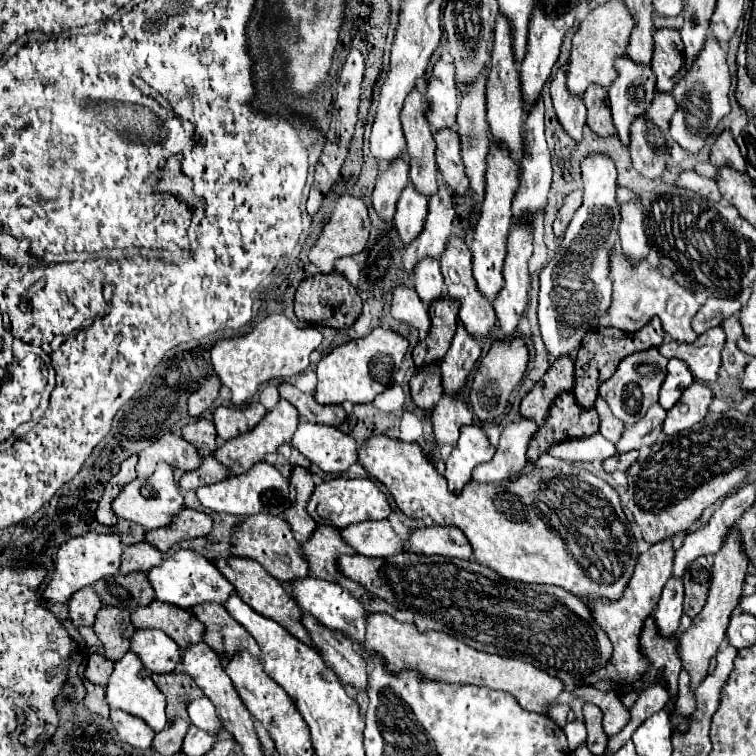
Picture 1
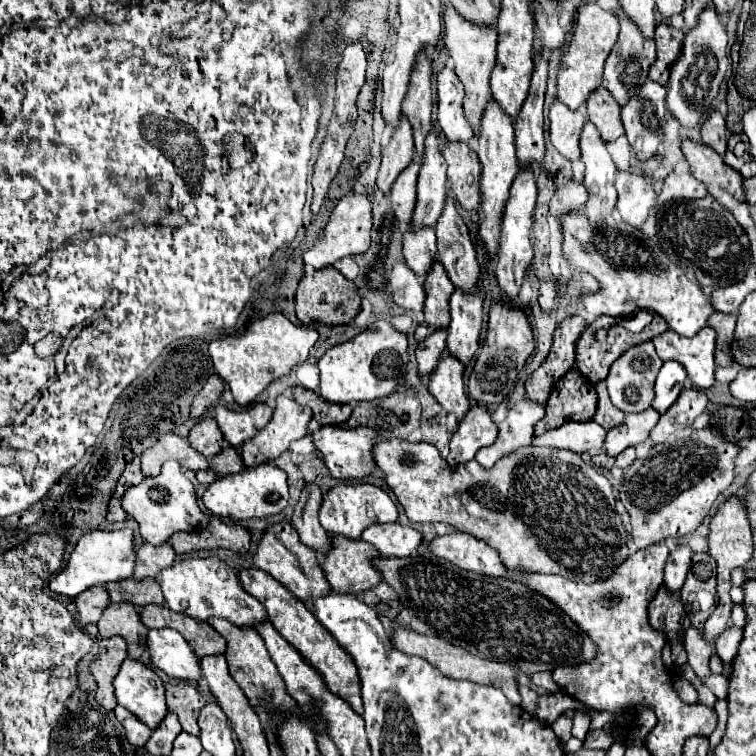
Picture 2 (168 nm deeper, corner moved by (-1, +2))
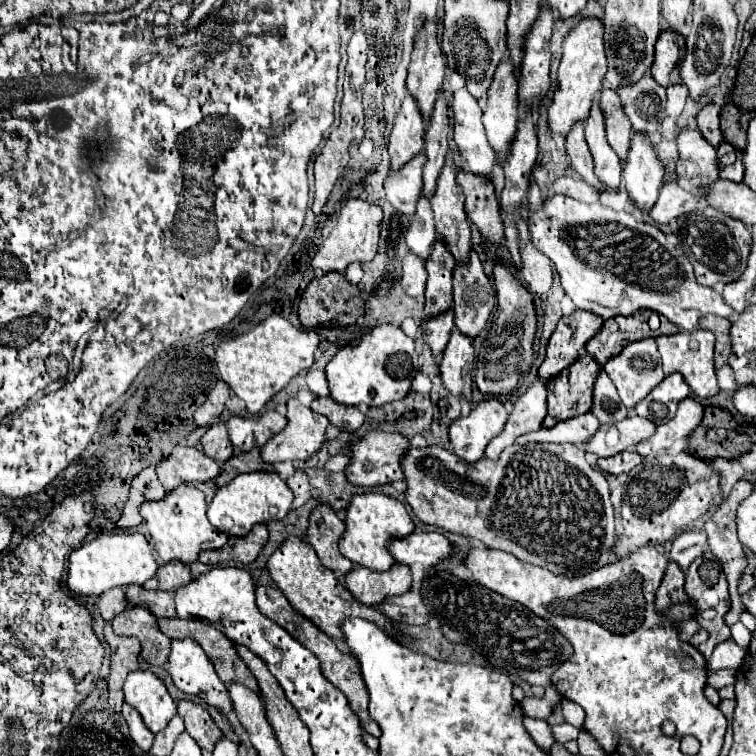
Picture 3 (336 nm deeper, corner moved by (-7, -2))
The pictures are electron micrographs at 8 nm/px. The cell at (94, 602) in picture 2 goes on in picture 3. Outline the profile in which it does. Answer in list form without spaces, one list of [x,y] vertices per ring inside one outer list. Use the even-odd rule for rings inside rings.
[[[113,588],[109,592],[103,592],[99,598],[97,598],[97,606],[99,606],[99,612],[101,612],[101,618],[111,622],[119,612],[123,612],[127,608],[127,596],[121,588]]]

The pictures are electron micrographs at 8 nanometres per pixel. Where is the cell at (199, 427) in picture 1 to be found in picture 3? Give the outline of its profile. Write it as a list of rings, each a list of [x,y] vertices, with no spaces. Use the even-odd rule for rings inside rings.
[[[223,422],[213,424],[205,432],[205,436],[201,438],[201,448],[209,458],[213,458],[217,462],[225,462],[233,456],[233,444],[229,440],[229,434],[227,434],[227,428]]]

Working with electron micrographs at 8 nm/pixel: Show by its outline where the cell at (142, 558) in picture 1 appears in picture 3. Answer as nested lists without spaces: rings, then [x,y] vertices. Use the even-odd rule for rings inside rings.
[[[167,562],[167,564],[163,564],[157,570],[157,574],[151,580],[147,580],[143,584],[143,588],[147,588],[147,590],[167,590],[167,592],[175,592],[175,588],[185,586],[191,580],[193,580],[193,576],[191,576],[191,572],[189,572],[187,566],[183,566],[179,562]]]

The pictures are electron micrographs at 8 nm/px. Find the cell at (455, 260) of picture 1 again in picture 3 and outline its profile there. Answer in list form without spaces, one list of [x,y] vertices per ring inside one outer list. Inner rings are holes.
[[[447,160],[443,172],[439,174],[439,182],[435,186],[435,196],[431,196],[431,206],[435,214],[435,226],[439,236],[445,238],[447,248],[455,256],[455,260],[467,262],[471,252],[471,230],[463,210],[465,196],[455,182],[455,170]]]

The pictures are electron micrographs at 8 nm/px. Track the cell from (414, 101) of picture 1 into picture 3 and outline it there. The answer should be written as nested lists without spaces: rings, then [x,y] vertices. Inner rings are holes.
[[[425,20],[423,28],[415,36],[407,76],[407,90],[415,96],[425,126],[429,126],[431,110],[445,76],[445,68],[443,50],[437,42],[437,24]]]

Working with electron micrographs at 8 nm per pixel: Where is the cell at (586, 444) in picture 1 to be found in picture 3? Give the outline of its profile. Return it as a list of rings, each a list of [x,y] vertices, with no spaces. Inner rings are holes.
[[[587,412],[583,416],[567,418],[567,420],[559,422],[559,424],[555,424],[553,428],[541,428],[537,432],[523,434],[523,436],[519,436],[519,440],[515,440],[515,444],[569,442],[569,444],[583,446],[597,430],[599,430],[599,420],[595,420],[595,416],[591,416],[591,412]]]

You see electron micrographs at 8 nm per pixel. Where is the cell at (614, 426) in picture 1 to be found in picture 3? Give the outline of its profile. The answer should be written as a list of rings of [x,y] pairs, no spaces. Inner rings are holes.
[[[601,370],[595,386],[593,386],[593,406],[591,412],[599,418],[601,424],[611,424],[627,418],[627,408],[623,408],[623,402],[617,396],[615,384],[611,378]]]

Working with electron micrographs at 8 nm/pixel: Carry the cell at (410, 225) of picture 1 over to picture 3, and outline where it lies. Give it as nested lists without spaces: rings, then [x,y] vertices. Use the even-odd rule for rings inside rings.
[[[423,152],[415,158],[411,158],[403,168],[391,170],[387,180],[385,180],[385,194],[387,200],[403,214],[411,216],[415,212],[417,200],[423,190],[423,164],[425,164]]]

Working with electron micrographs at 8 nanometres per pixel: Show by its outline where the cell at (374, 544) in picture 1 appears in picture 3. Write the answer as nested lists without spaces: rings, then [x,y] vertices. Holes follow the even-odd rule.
[[[413,532],[407,538],[391,542],[391,554],[405,566],[437,566],[451,558],[453,544],[437,532]]]

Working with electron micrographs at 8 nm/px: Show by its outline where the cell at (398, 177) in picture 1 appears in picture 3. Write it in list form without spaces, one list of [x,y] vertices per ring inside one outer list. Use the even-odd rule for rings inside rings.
[[[407,92],[401,102],[401,108],[397,110],[395,124],[389,136],[389,156],[391,156],[391,166],[395,170],[423,150],[423,136],[425,136],[425,126],[421,112],[415,104],[415,98]]]

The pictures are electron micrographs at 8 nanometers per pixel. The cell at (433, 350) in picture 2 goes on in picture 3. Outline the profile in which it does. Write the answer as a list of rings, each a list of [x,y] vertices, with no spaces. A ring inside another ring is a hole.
[[[451,308],[447,312],[443,312],[443,316],[433,316],[431,320],[423,320],[421,328],[423,328],[423,338],[425,342],[431,346],[433,350],[433,356],[441,356],[447,342],[449,342],[449,336],[451,336],[451,330],[453,330],[453,316],[451,316]]]

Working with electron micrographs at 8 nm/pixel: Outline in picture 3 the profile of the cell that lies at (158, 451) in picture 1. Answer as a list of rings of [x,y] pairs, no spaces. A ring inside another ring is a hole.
[[[175,446],[171,456],[161,460],[157,466],[157,476],[169,492],[175,490],[179,484],[215,480],[219,472],[221,472],[219,464],[205,456],[203,450],[187,446]]]

